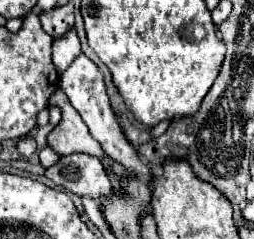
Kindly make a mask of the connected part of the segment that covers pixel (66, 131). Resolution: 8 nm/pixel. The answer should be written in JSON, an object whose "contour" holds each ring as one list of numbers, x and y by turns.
{"contour":[[57,88,55,94,49,100,49,106,59,106,63,110,63,118,61,122,49,132,47,136,47,144,61,156,69,156,75,152,85,152,91,156,97,156,103,164,105,170,109,170,111,160,105,156,101,144,89,134,87,126,83,124,79,112,71,106,71,102,67,100,67,96]]}

